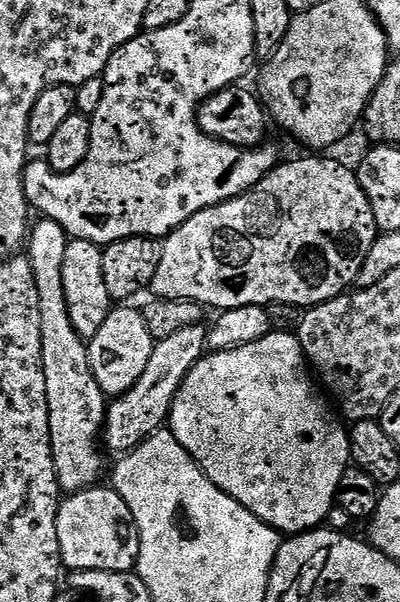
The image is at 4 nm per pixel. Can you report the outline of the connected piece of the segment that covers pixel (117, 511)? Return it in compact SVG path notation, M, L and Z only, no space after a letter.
M93 485L69 494L69 499L62 503L62 511L72 515L69 519L57 518L56 543L60 546L59 562L69 567L69 572L77 571L126 571L131 572L136 566L138 540L134 530L132 515L128 512L126 501L111 486Z

